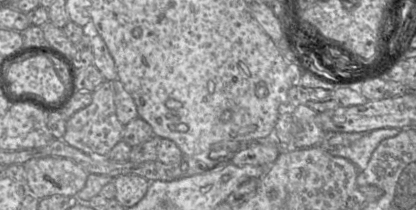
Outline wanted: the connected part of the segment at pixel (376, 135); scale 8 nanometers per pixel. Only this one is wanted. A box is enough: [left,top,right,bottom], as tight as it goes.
[329,128,400,171]

